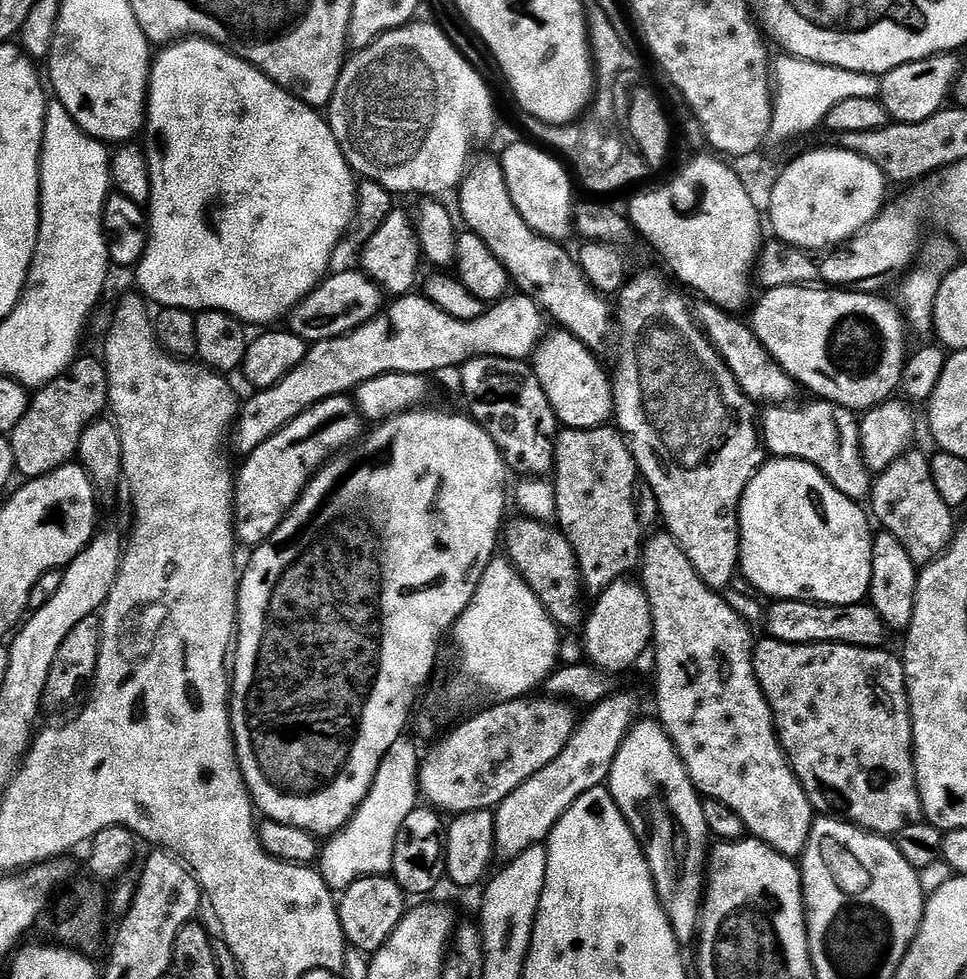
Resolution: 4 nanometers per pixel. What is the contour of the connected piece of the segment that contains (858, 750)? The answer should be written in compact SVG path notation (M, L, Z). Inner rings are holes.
M764 638L761 644L759 641L752 649L752 665L762 686L762 694L772 711L776 735L788 755L788 762L792 765L798 782L806 790L808 800L817 813L847 820L849 824L857 824L860 828L867 828L869 832L878 832L889 838L895 837L896 832L903 827L922 820L916 763L912 757L912 719L908 705L908 687L904 677L904 665L899 655L891 656L884 648L863 648L849 644L787 644L781 640Z

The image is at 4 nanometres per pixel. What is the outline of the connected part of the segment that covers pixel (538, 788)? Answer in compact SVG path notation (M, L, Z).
M620 690L609 696L607 700L601 700L589 712L592 713L585 720L583 717L579 721L570 742L566 742L562 754L558 754L558 758L554 758L554 762L550 762L550 766L542 766L542 770L538 770L538 774L534 774L534 778L522 782L522 786L518 786L518 790L514 790L514 794L507 796L495 809L495 855L499 859L501 856L501 861L507 862L518 858L518 854L522 854L534 844L544 844L548 839L548 835L554 830L554 826L566 814L566 810L570 810L570 806L574 806L574 802L578 802L578 798L582 798L582 794L586 794L586 790L599 788L607 781L608 775L612 772L614 766L614 758L622 746L625 734L628 733L628 729L636 723L641 715L640 700L638 697L631 696L630 693Z

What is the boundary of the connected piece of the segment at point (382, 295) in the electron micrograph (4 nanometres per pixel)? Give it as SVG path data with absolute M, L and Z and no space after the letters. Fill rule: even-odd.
M363 271L331 273L294 309L290 317L290 330L309 342L333 340L376 319L385 307L384 300L386 304L386 293Z

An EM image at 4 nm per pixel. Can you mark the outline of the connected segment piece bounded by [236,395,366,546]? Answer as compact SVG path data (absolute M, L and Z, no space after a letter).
M347 395L331 396L322 402L318 402L313 408L308 408L299 416L294 418L278 434L266 438L262 446L255 448L253 452L247 453L245 462L238 468L236 476L236 538L241 545L249 544L255 546L263 540L268 540L274 530L282 523L288 511L300 501L300 496L306 490L312 477L332 459L333 455L349 446L357 443L365 435L366 421L360 415L355 399Z

